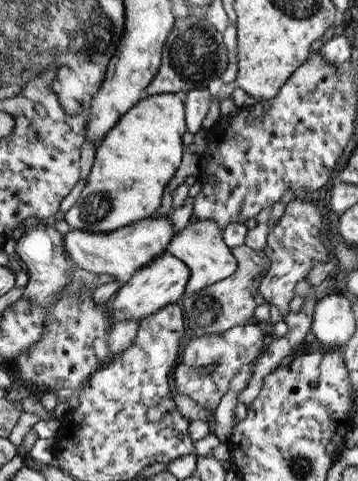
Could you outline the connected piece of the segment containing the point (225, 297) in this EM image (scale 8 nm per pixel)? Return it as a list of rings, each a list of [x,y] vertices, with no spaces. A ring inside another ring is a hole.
[[[246,244],[233,247],[234,257],[237,258],[237,271],[226,280],[218,281],[209,288],[188,294],[180,300],[185,310],[186,326],[198,336],[204,334],[221,334],[238,326],[247,325],[254,309],[266,303],[266,298],[260,293],[261,283],[272,267],[272,259],[263,252],[255,250]]]

